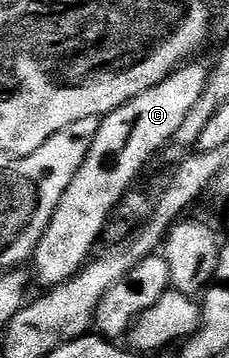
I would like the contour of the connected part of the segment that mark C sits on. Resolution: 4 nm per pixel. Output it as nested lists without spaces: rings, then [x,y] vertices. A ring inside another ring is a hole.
[[[192,61],[180,68],[179,71],[167,75],[158,85],[146,89],[138,97],[134,97],[126,105],[114,109],[109,115],[100,119],[100,128],[78,169],[74,173],[74,181],[62,193],[62,201],[58,201],[58,209],[54,209],[54,217],[50,225],[44,231],[44,235],[38,241],[36,250],[32,253],[30,260],[31,266],[36,266],[34,279],[41,283],[41,288],[51,289],[71,279],[73,275],[80,272],[81,267],[89,262],[93,254],[92,246],[99,241],[100,235],[105,234],[106,228],[113,218],[114,212],[120,206],[120,200],[133,190],[136,178],[140,175],[140,170],[155,157],[156,154],[163,152],[171,144],[174,133],[178,133],[182,121],[186,121],[186,116],[190,109],[194,109],[198,97],[202,97],[202,89],[208,80],[209,68],[202,64]]]

